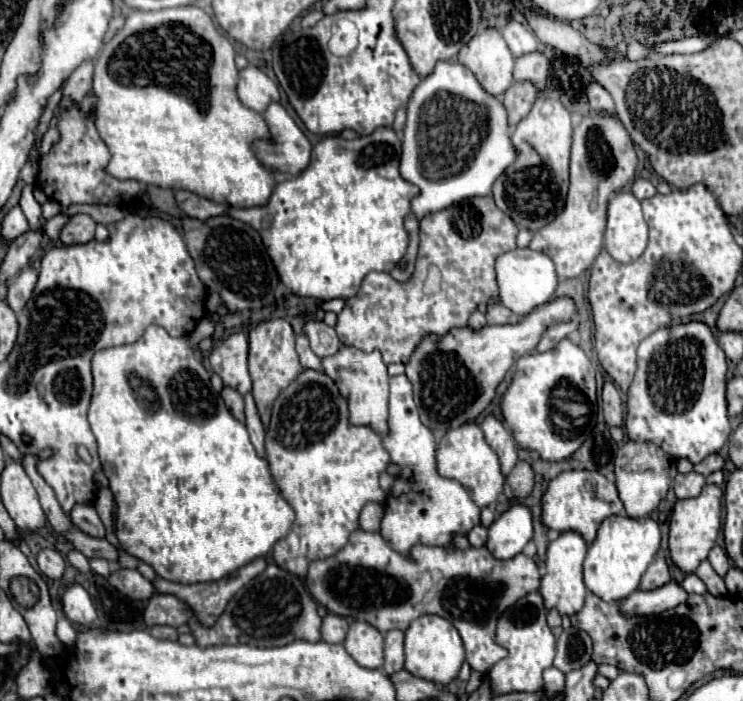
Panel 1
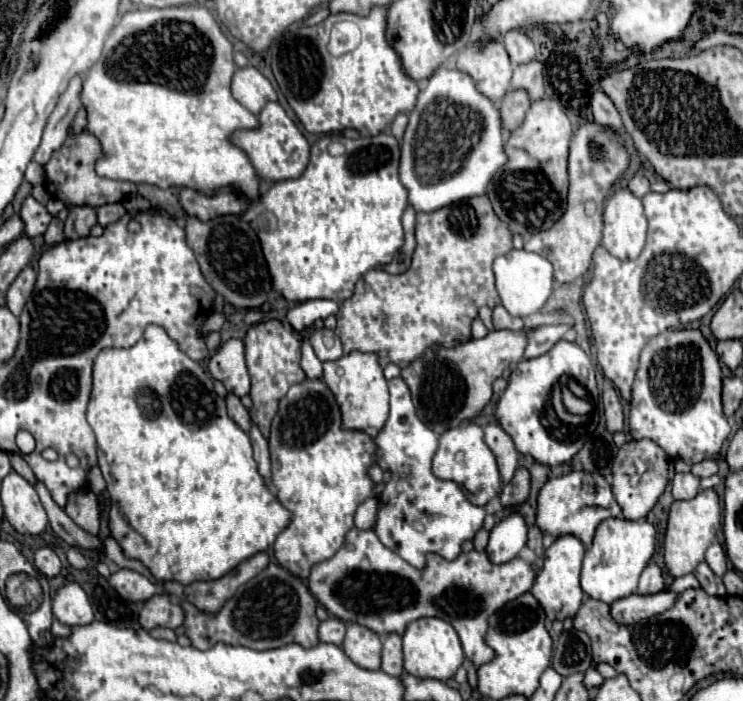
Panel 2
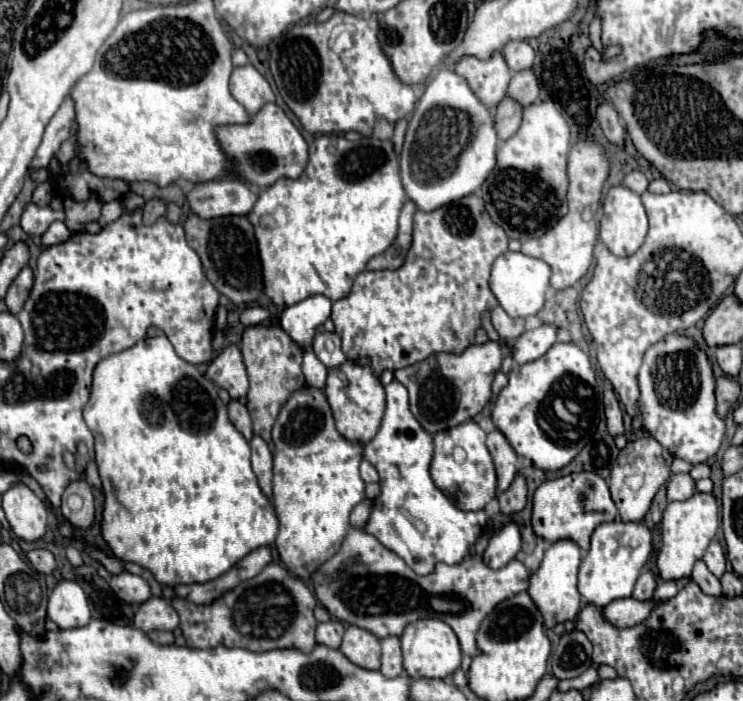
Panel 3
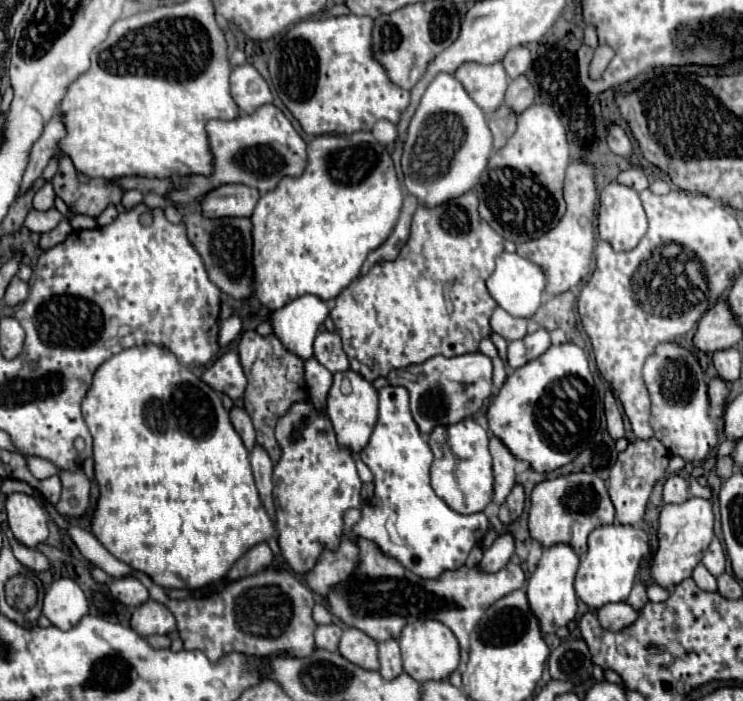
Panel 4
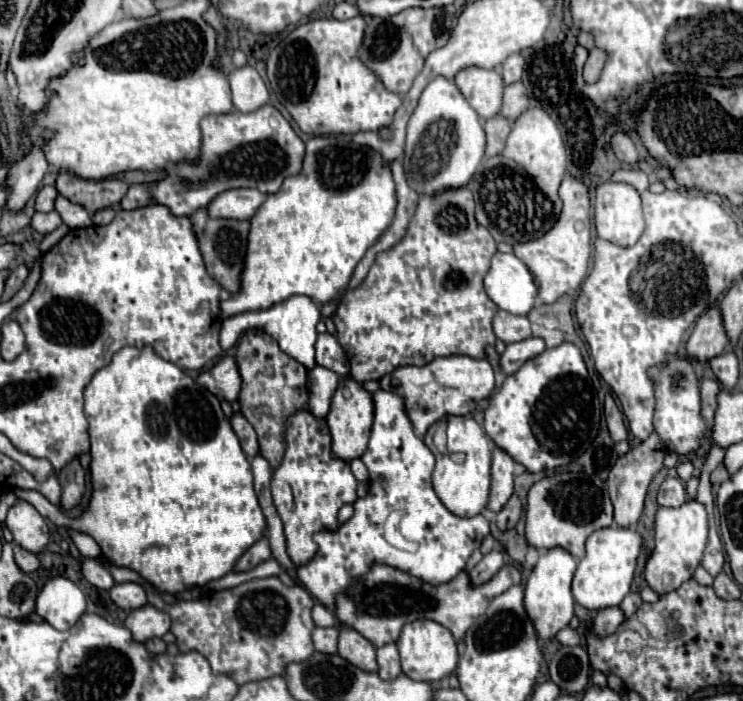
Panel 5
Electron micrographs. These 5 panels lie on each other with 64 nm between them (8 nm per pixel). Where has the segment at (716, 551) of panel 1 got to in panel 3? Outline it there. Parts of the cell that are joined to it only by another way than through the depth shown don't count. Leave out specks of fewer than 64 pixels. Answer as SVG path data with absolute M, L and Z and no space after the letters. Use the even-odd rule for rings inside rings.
M708 550L708 556L704 554L704 564L708 566L708 570L716 576L716 578L720 578L722 574L724 574L724 570L726 570L726 556L712 556L712 550Z

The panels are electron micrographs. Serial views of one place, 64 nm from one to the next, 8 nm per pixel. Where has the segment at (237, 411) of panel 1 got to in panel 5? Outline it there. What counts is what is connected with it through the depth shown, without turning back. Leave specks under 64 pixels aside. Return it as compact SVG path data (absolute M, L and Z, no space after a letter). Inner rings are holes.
M234 414L230 422L232 422L232 428L234 428L234 432L236 432L238 440L240 440L240 446L242 446L242 450L244 450L244 454L246 454L248 458L254 458L254 456L258 454L258 450L260 450L254 428L252 428L252 426L248 424L248 420L244 420L244 416L240 416L240 414Z

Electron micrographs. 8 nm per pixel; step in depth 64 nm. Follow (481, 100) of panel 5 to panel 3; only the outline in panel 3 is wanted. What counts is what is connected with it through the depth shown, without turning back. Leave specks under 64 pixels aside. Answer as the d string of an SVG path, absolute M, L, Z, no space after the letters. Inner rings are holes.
M502 54L492 56L492 60L464 58L456 64L456 74L466 78L474 96L488 108L494 110L500 100L506 98L506 90L512 78L510 68L504 62Z

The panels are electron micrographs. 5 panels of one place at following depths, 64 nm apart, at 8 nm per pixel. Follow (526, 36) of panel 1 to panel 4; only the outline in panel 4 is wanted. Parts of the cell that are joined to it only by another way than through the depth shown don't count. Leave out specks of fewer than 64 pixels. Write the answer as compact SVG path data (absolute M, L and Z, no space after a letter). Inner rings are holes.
M514 48L512 52L508 52L508 56L504 56L502 60L504 70L510 78L518 78L522 76L530 66L532 66L532 58L530 58L530 50L528 48Z

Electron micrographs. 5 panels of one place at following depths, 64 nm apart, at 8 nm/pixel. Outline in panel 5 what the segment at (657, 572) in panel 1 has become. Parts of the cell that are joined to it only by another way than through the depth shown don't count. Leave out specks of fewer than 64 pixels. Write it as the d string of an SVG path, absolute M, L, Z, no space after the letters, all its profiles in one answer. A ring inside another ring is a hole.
M638 592L628 594L628 596L620 602L620 610L622 610L624 618L630 618L630 616L640 608L640 604L642 604L642 600L640 600L640 594L638 594Z

